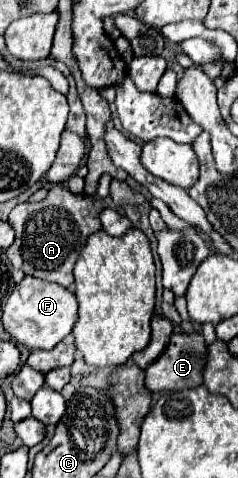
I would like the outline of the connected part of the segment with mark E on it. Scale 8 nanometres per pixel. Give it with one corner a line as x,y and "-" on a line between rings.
173,334
165,352
145,370
145,386
151,392
183,390
203,384
203,366
207,360
207,344
201,334

